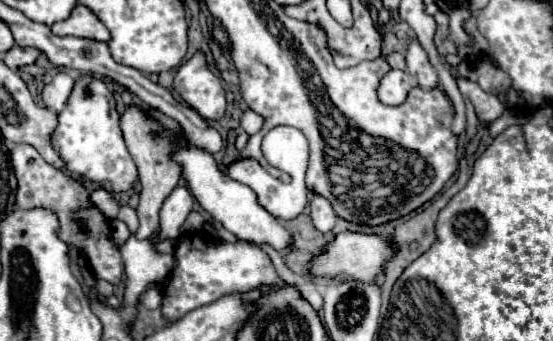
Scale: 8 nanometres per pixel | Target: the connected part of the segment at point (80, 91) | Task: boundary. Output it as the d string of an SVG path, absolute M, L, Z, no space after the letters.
M80 76L72 88L66 108L58 114L58 126L52 132L52 148L64 162L64 170L72 174L86 174L90 182L108 192L128 192L138 184L136 164L124 144L118 124L116 102L104 80L94 76Z

